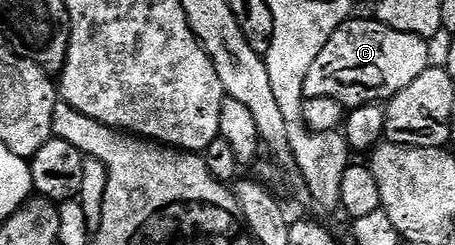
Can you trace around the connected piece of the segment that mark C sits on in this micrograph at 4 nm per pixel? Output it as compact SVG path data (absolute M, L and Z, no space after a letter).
M350 18L315 57L304 82L306 99L331 97L347 109L386 102L411 85L431 65L430 42L417 34L391 30L374 18Z

